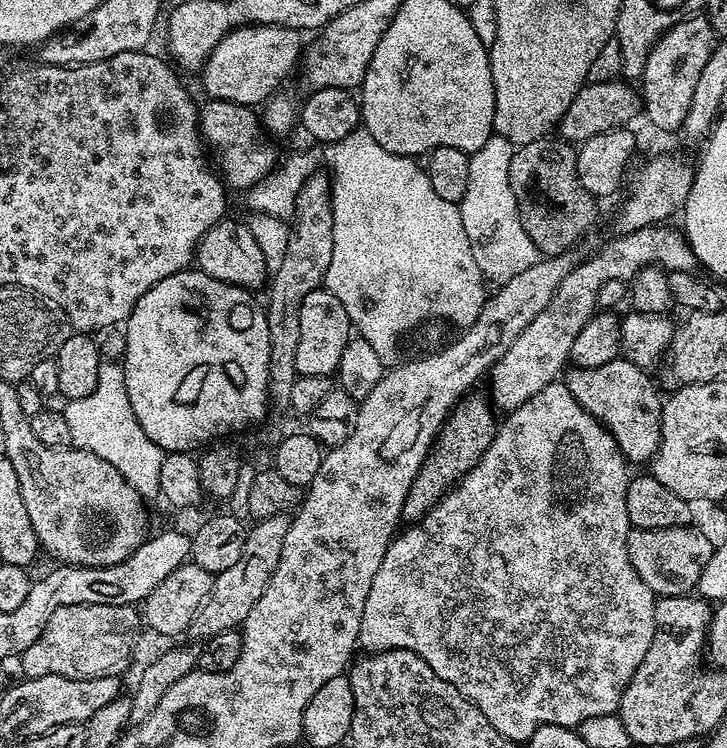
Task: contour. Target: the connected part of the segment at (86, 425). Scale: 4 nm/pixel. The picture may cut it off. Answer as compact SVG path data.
M101 363L98 370L98 386L86 394L86 398L67 401L62 411L66 423L70 426L71 447L81 448L90 454L98 454L134 490L145 498L154 497L160 490L162 466L164 465L165 451L159 448L150 438L146 438L146 430L138 426L138 418L134 418L134 410L130 406L130 394L126 394L124 370L119 363Z

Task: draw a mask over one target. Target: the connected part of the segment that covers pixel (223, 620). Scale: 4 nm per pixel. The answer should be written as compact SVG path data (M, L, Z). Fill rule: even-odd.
M275 516L274 518L257 520L248 528L248 537L246 538L246 546L242 549L242 558L238 558L238 562L234 562L234 566L230 566L230 570L222 570L215 573L212 589L206 598L206 602L200 607L198 614L190 622L187 630L189 637L193 636L197 642L203 642L209 640L214 634L222 634L222 630L240 628L243 625L244 620L254 606L254 602L258 602L258 598L262 598L262 594L266 594L268 579L274 574L274 570L282 558L282 544L286 542L286 530L289 523L288 516Z

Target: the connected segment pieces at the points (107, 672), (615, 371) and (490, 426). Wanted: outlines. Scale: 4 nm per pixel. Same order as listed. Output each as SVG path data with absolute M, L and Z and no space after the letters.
M75 604L58 606L46 622L46 630L38 634L38 642L18 657L25 677L58 674L62 678L106 678L120 676L132 664L136 643L140 640L142 616L133 605Z
M617 358L606 366L593 368L569 367L566 383L574 398L599 424L608 429L618 442L629 465L647 465L660 445L660 419L664 400L651 380L649 373L638 367L633 360Z
M469 394L457 400L455 408L445 420L432 451L428 453L406 494L406 502L402 506L402 517L405 521L420 521L451 488L459 484L461 478L482 458L490 442L494 442L498 427L498 416L497 420L495 416L497 413L485 397L484 401L476 395Z

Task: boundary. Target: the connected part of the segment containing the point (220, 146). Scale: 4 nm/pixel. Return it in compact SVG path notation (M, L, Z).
M211 98L205 99L205 101L205 104L201 103L198 108L200 134L205 145L207 145L211 151L213 148L213 150L220 155L220 164L224 167L225 173L223 172L223 175L226 177L227 183L231 185L231 187L233 184L236 188L247 190L255 186L258 182L262 182L270 173L275 172L278 167L276 148L271 144L273 141L269 139L265 129L262 127L261 117L257 115L257 113L255 116L255 114L252 113L255 111L247 104L235 104L229 100L213 100Z

